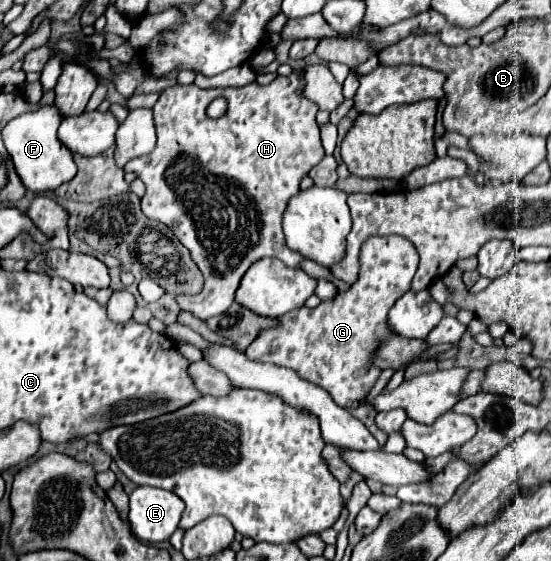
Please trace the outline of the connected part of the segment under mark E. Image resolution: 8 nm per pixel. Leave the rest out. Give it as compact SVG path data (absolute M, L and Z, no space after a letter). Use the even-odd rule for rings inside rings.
M146 485L136 487L130 495L128 513L132 533L144 543L168 541L182 519L184 507L182 499L172 491Z

